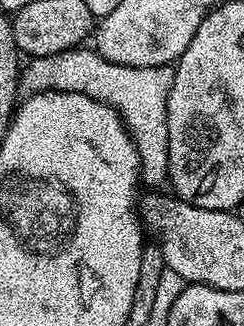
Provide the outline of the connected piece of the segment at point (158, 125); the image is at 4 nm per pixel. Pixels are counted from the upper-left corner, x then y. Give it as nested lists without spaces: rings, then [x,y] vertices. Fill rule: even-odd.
[[[87,45],[72,51],[53,53],[49,57],[32,58],[22,68],[21,83],[28,92],[68,91],[93,97],[109,105],[123,118],[123,124],[131,134],[131,140],[139,151],[141,179],[144,184],[168,182],[169,173],[169,125],[167,124],[167,102],[169,89],[175,76],[174,66],[134,67],[117,65],[103,59],[99,52]]]

